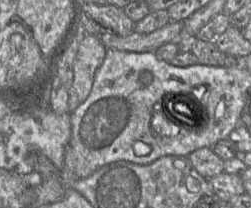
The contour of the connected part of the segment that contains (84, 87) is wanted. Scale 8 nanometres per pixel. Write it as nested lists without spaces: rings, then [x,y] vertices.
[[[84,35],[73,63],[73,85],[80,103],[89,96],[96,70],[105,59],[106,47],[98,36]]]

